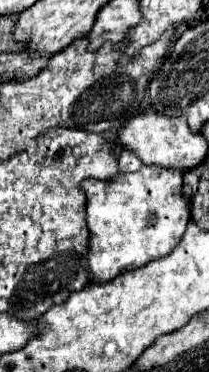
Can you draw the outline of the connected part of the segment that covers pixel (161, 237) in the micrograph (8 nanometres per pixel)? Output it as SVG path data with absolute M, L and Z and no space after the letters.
M141 166L137 172L119 172L111 180L87 178L81 188L87 194L87 228L89 228L89 272L93 282L109 282L125 270L135 270L151 262L153 258L163 258L177 246L183 238L187 224L191 220L189 204L181 194L183 172L159 166Z

